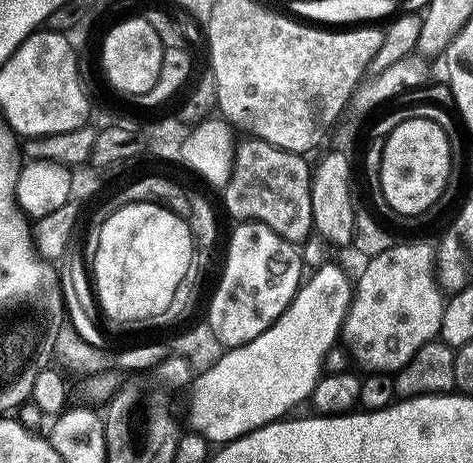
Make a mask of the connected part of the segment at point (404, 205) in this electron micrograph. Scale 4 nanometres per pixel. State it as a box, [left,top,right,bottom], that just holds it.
[379,119,451,217]

